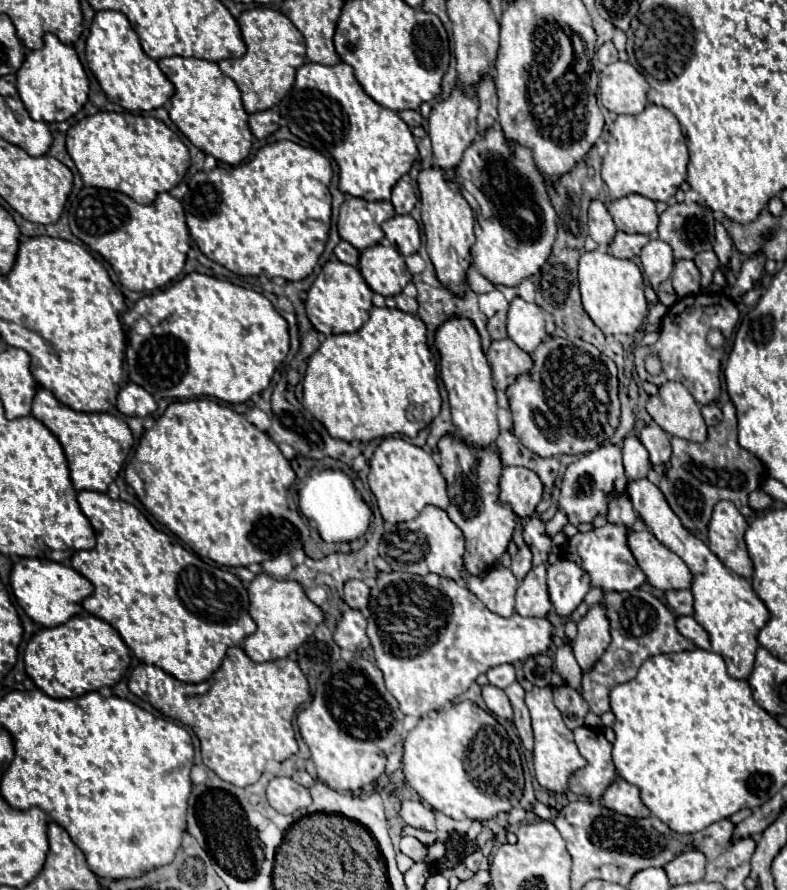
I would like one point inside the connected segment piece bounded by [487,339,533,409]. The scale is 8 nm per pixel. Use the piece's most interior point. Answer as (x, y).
(506, 359)

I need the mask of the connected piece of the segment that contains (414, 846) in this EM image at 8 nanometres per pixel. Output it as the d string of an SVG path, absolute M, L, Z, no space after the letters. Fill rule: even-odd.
M401 837L399 849L401 849L401 853L409 855L417 863L421 863L425 859L425 855L427 855L427 847L423 847L415 837Z

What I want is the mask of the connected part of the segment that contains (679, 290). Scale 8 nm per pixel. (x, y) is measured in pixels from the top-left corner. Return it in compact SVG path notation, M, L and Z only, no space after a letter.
M677 261L675 269L673 269L673 289L679 297L687 297L687 295L697 295L701 291L701 273L695 267L693 261Z

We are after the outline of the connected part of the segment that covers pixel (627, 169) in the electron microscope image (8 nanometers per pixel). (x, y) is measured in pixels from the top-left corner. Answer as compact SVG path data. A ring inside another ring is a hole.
M649 103L639 115L619 115L611 127L601 175L611 199L637 193L651 201L669 201L687 177L687 145L679 121L665 107Z

